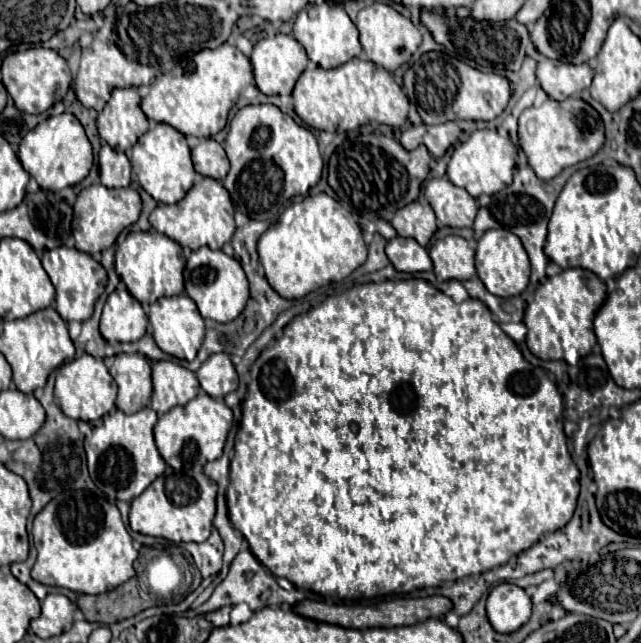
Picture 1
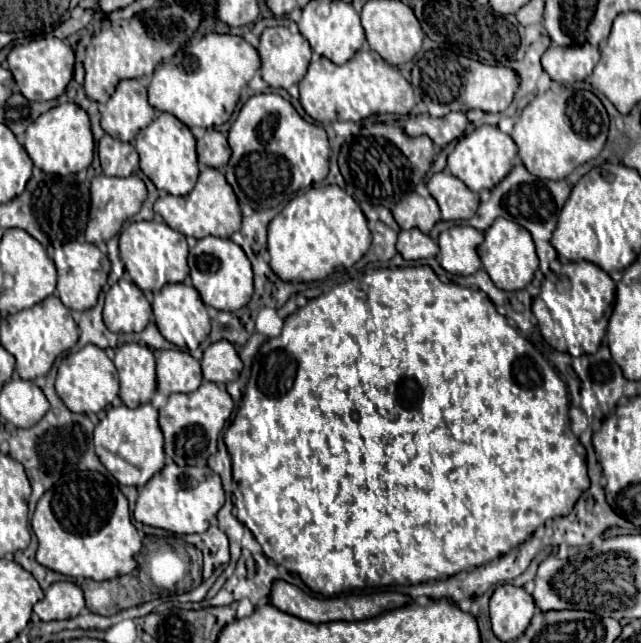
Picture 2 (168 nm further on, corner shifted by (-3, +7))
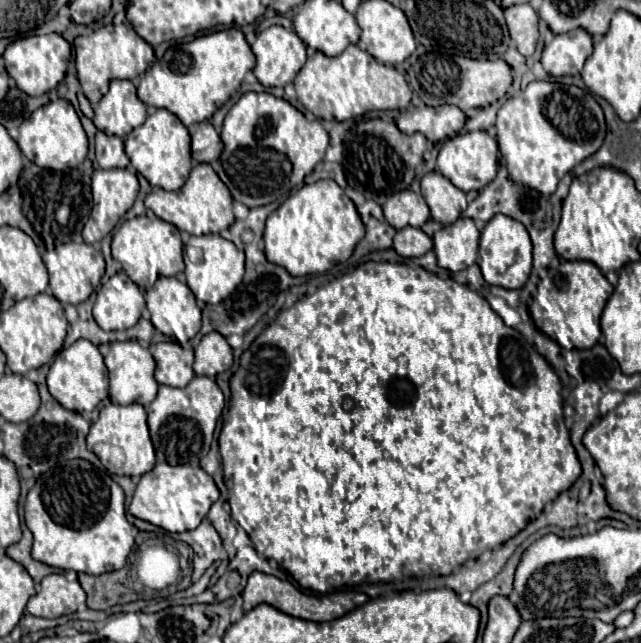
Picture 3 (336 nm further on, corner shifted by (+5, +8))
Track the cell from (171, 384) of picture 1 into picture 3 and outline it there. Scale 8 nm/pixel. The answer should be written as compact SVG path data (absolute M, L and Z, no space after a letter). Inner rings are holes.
M160 342L160 344L152 344L150 352L156 360L154 376L158 384L184 388L194 378L194 370L192 370L194 352L192 350L184 350L176 342Z

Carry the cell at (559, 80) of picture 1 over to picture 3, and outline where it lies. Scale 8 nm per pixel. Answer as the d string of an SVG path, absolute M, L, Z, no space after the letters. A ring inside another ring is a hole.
M568 32L546 44L542 50L542 66L550 76L576 76L590 54L592 38L582 32Z

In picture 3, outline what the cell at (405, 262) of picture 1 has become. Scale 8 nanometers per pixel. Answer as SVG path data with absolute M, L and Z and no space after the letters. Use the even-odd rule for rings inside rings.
M406 226L406 228L396 232L394 250L404 258L424 256L428 250L432 250L432 238L426 236L420 228Z

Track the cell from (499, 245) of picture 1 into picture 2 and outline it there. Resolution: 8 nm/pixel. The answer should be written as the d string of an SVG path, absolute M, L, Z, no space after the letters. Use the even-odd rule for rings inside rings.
M502 217L496 219L492 223L492 227L484 233L484 243L478 247L478 253L482 257L482 265L484 265L486 273L494 281L494 285L504 291L524 289L532 281L532 277L538 269L538 257L534 251L532 235L524 227L516 225L514 221L502 219Z

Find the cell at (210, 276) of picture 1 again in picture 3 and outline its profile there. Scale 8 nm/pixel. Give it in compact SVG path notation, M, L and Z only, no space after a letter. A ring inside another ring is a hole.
M218 234L206 236L190 236L184 246L184 262L186 262L186 284L194 292L196 300L206 304L220 304L226 300L240 284L244 276L244 252L240 252L230 240Z

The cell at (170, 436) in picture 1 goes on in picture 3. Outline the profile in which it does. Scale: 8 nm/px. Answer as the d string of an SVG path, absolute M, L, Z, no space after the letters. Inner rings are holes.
M194 376L186 388L160 386L156 400L148 406L148 426L158 462L198 466L200 458L208 454L216 420L224 408L224 394L212 378Z

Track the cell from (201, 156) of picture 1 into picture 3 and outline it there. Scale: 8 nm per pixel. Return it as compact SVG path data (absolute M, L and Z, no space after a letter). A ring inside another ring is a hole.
M210 122L198 124L198 130L192 134L192 158L196 162L214 162L220 158L222 140Z

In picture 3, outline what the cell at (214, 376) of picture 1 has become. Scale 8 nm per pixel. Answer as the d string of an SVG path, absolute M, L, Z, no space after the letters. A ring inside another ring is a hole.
M218 332L206 334L198 348L196 348L196 358L194 358L194 372L198 376L208 376L214 378L220 372L226 372L232 366L232 348L228 346L226 338Z

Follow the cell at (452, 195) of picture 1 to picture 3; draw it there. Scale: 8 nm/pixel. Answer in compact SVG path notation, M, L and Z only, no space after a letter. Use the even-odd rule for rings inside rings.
M436 170L422 178L422 196L430 206L432 220L440 224L450 224L464 214L466 194Z

